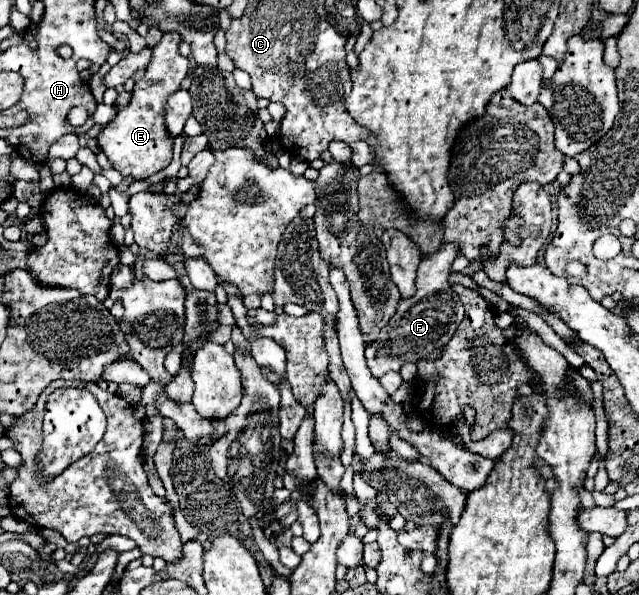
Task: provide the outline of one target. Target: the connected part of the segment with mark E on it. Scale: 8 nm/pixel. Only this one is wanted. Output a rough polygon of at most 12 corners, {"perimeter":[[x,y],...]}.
{"perimeter":[[178,34],[152,48],[130,104],[98,146],[122,176],[172,162],[166,102],[190,58]]}

